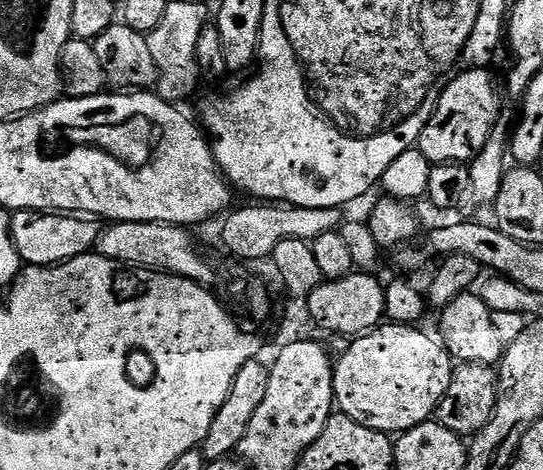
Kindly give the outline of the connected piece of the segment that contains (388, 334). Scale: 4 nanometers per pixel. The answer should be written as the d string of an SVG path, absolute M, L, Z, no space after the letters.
M391 321L383 322L374 328L373 331L367 331L364 335L359 335L353 340L354 343L342 356L337 356L334 363L334 401L337 410L343 415L352 417L352 421L356 421L360 425L368 425L368 429L376 429L387 433L401 433L412 429L416 425L427 422L437 412L438 403L444 397L444 393L448 393L448 385L452 381L452 373L454 372L456 363L450 358L450 352L442 346L437 338L434 339L430 335L425 335L422 331L417 331L417 326L409 323L395 323Z

